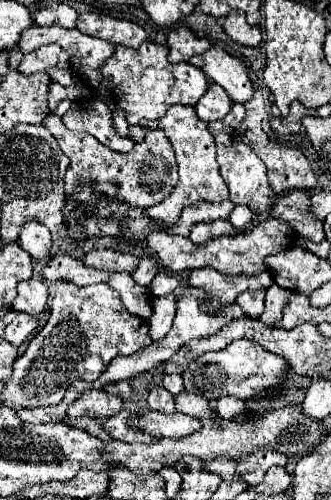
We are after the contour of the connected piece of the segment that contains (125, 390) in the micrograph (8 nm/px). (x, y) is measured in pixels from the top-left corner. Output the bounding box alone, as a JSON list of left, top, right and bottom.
[103,381,131,401]

